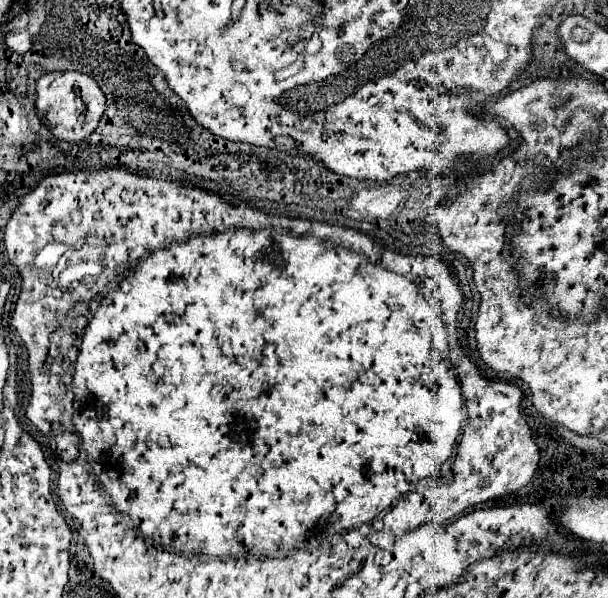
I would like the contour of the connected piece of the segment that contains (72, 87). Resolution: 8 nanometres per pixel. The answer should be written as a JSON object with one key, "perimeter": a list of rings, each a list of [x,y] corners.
{"perimeter":[[[50,72],[36,82],[38,118],[52,130],[52,134],[66,142],[80,142],[96,130],[104,110],[106,96],[94,78],[82,72]]]}

